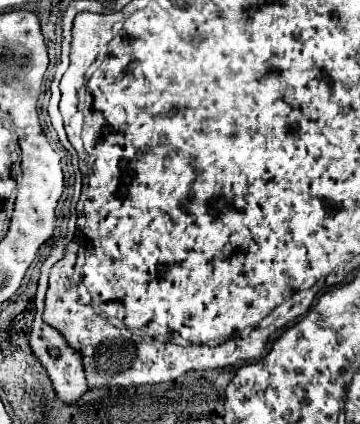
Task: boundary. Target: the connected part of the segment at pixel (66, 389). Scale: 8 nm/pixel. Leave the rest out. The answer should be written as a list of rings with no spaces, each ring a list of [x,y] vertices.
[[[43,272],[41,280],[39,280],[39,288],[37,288],[37,296],[35,296],[35,306],[37,306],[37,314],[33,320],[33,330],[29,336],[29,344],[31,350],[35,354],[35,358],[41,362],[41,366],[45,368],[47,376],[53,382],[53,390],[57,394],[57,398],[65,404],[65,406],[75,406],[79,404],[79,400],[83,398],[83,394],[87,392],[87,384],[85,384],[85,372],[83,372],[83,364],[79,358],[79,352],[71,352],[71,348],[67,348],[67,342],[63,342],[63,336],[59,336],[59,332],[55,332],[51,326],[47,326],[41,320],[43,314],[43,300],[45,300],[45,290],[47,290],[47,274]]]

